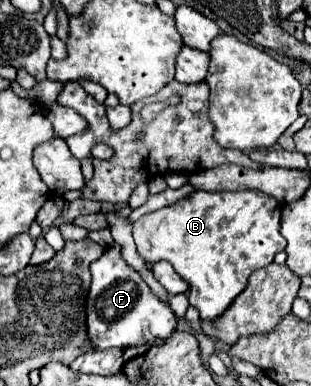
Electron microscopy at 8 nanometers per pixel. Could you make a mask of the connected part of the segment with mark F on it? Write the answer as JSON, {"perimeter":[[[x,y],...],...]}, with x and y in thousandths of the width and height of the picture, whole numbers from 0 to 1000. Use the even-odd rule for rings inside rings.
{"perimeter":[[[383,632],[338,642],[331,663],[293,684],[293,751],[280,772],[280,860],[312,907],[338,902],[421,902],[486,886],[492,876],[543,876],[563,860],[569,824],[556,803],[511,777],[453,715],[408,689],[389,663]]]}

